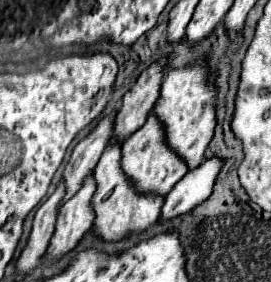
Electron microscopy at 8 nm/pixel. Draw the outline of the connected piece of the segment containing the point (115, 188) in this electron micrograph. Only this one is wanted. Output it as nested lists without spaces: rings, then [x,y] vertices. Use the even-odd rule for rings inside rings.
[[[109,146],[105,148],[99,164],[95,166],[95,182],[97,182],[97,194],[93,194],[93,234],[99,236],[105,242],[119,242],[123,238],[129,238],[131,234],[141,234],[145,232],[151,224],[157,222],[157,216],[163,206],[161,196],[153,194],[139,194],[127,180],[127,176],[121,172],[121,146]]]

